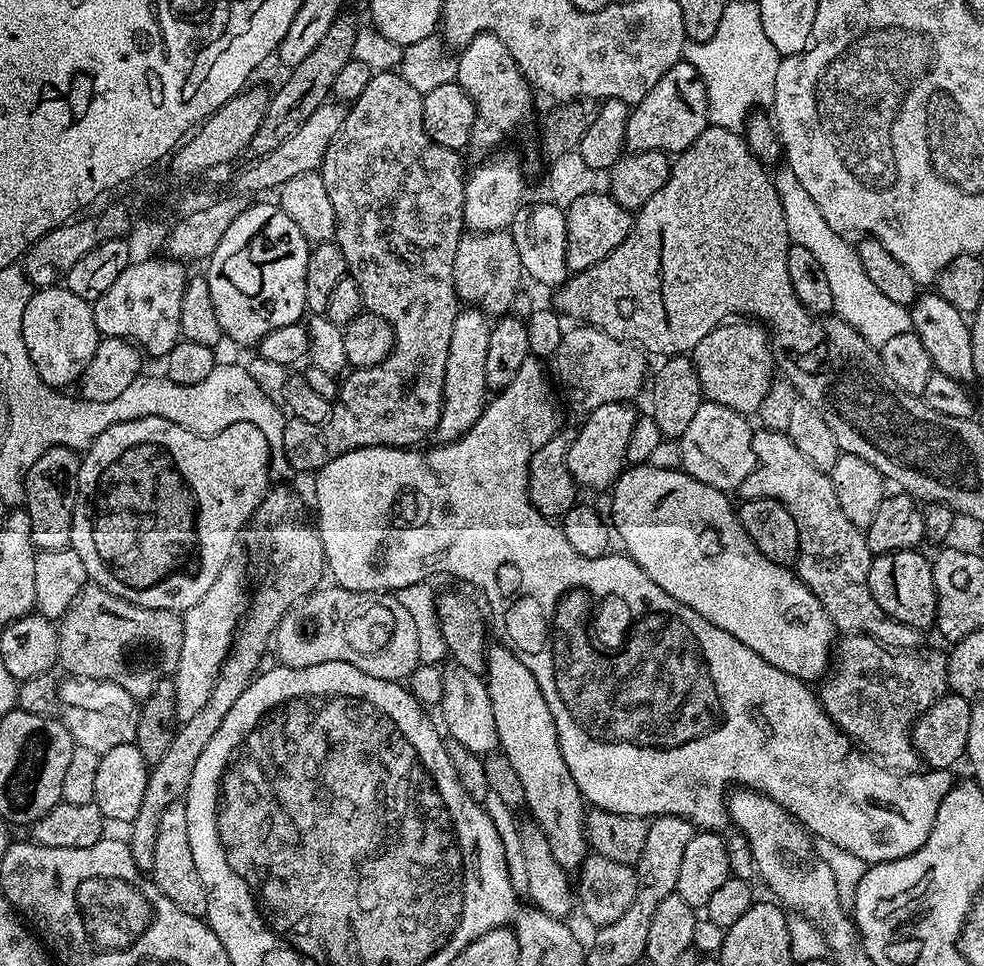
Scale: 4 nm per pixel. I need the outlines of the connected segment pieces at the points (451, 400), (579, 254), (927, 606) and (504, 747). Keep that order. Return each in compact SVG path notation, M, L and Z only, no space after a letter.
M461 307L454 318L454 330L450 334L450 354L446 354L446 376L444 378L444 401L442 414L438 418L434 436L437 441L459 440L465 436L482 418L484 407L490 399L490 389L486 382L486 346L490 346L489 317L479 308Z
M595 190L569 204L564 213L566 226L565 260L569 273L575 274L602 262L632 233L634 216L629 209L618 206L607 191Z
M907 548L897 552L887 552L881 556L873 555L872 565L870 566L870 594L882 610L890 618L902 622L911 628L921 630L931 629L936 623L936 591L934 590L934 574L932 573L932 560L923 556L923 551Z
M496 642L489 647L486 661L486 683L490 694L490 710L494 710L494 726L500 739L499 751L510 758L510 766L522 778L524 803L527 811L532 811L536 819L535 827L550 842L550 854L558 861L558 866L566 870L579 869L580 865L590 855L588 838L584 834L584 817L586 801L578 790L574 778L570 778L570 770L566 766L566 758L562 758L562 750L558 742L558 730L554 726L554 714L550 714L550 706L546 706L546 698L534 682L534 674L522 666L522 662L512 653L511 648Z

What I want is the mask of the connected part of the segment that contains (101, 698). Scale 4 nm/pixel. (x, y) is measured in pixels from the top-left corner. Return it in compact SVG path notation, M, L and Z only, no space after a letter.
M68 678L60 684L59 719L64 721L68 733L76 744L86 746L86 750L102 753L114 750L114 746L131 744L136 739L140 709L138 702L122 686L105 680Z

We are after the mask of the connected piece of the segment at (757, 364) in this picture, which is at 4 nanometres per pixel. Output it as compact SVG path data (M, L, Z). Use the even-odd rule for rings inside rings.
M725 322L719 325L692 349L690 359L704 391L704 400L713 400L715 404L735 412L759 413L762 398L766 398L766 390L770 390L774 379L774 352L770 347L770 336L759 323Z

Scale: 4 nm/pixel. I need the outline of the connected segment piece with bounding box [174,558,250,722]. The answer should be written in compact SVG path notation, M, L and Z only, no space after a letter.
M239 559L229 560L226 566L222 566L222 574L214 578L214 586L194 602L184 613L182 619L184 629L182 630L182 654L178 654L178 666L174 673L174 698L176 699L176 719L183 722L194 718L202 706L206 706L206 701L210 699L210 690L214 690L214 682L222 670L222 666L228 657L228 651L232 649L232 641L236 638L236 629L239 628L244 613L248 611L250 603L249 589L244 589L244 568L238 562Z

